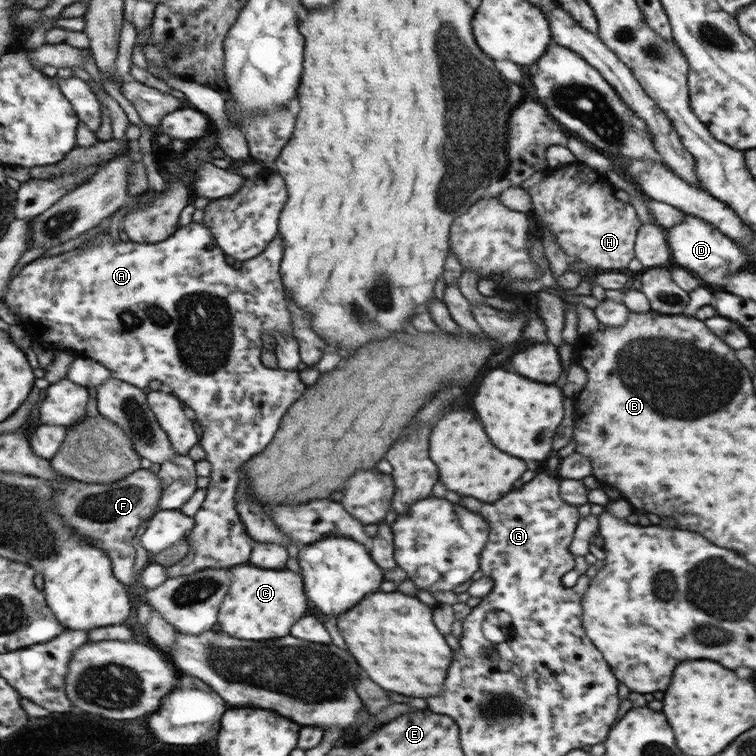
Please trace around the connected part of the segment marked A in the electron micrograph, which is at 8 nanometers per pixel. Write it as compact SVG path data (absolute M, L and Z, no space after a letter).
M192 222L188 225L181 225L173 236L170 236L164 241L152 241L137 243L132 241L117 241L113 243L113 236L107 233L107 235L101 235L95 243L91 245L85 245L85 247L75 248L70 251L66 251L63 254L55 255L53 257L39 257L25 266L19 269L19 272L12 278L8 285L8 291L5 295L4 302L15 314L21 316L27 314L31 320L39 322L39 324L45 324L41 326L43 330L43 340L47 340L49 344L55 342L55 345L65 346L72 353L77 355L85 354L85 357L97 360L101 362L103 366L106 366L111 370L111 377L123 380L129 384L134 384L139 388L147 388L153 380L160 380L160 382L166 388L170 388L170 391L178 396L185 404L187 409L195 412L195 418L197 418L198 425L203 428L203 435L200 436L200 445L207 452L207 460L211 462L213 466L213 473L211 473L209 485L207 486L207 495L203 501L200 509L196 512L196 525L194 531L190 534L192 544L192 551L188 558L183 560L180 564L167 568L169 572L169 578L177 578L178 576L189 576L203 570L205 568L219 568L219 566L237 566L237 564L243 564L249 560L251 556L251 542L249 542L249 536L247 536L246 526L243 526L244 522L239 516L237 508L237 488L241 483L241 472L243 472L243 464L246 464L254 456L261 454L265 451L267 446L271 444L271 440L275 438L277 430L279 430L279 424L283 420L283 416L287 414L287 410L303 396L305 392L305 384L301 382L300 372L291 372L291 370L283 370L283 368L267 368L261 360L263 356L263 334L273 335L275 332L281 332L281 334L289 334L293 336L295 334L293 317L291 317L291 309L287 305L286 288L282 280L282 260L285 252L285 242L282 236L279 234L272 244L269 244L265 251L261 252L259 256L254 259L246 260L241 264L231 264L231 256L219 246L218 241L214 237L214 233L208 227L207 222L199 223Z

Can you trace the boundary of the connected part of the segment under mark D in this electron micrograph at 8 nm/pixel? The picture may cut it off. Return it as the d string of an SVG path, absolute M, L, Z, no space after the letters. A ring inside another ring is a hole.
M683 213L683 220L669 226L666 243L675 262L686 270L695 272L701 280L721 286L731 274L747 268L747 255L743 248L724 233L697 216Z

